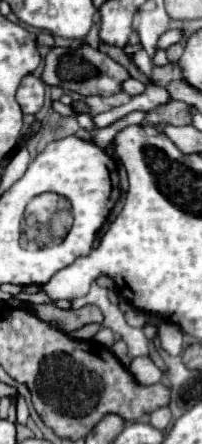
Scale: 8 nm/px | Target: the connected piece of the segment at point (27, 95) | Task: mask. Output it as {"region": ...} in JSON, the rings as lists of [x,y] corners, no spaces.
{"region":[[[27,75],[17,89],[17,103],[23,113],[39,113],[45,103],[45,83],[35,75]]]}

